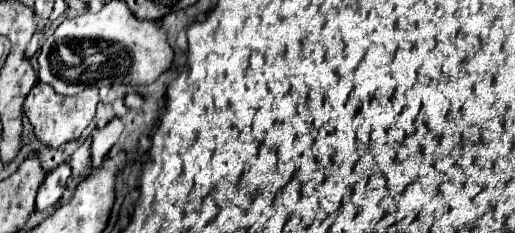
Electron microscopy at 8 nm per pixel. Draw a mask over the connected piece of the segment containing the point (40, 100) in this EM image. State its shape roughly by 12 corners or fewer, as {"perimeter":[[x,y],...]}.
{"perimeter":[[36,83],[24,101],[50,147],[74,141],[94,119],[98,89],[60,97]]}

